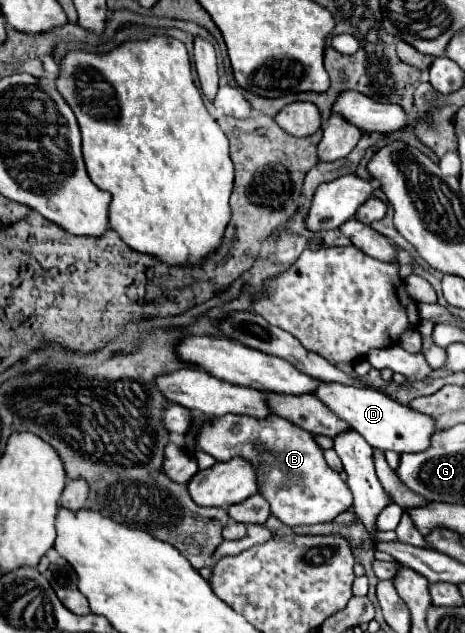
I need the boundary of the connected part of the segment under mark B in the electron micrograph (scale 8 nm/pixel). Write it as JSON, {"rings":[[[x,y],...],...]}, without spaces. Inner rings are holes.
{"rings":[[[224,415],[202,427],[198,447],[216,461],[230,461],[236,455],[246,457],[258,471],[260,493],[268,499],[272,515],[286,525],[334,521],[336,515],[352,507],[350,489],[340,475],[328,467],[314,437],[278,415],[270,415],[264,421],[248,415]]]}

